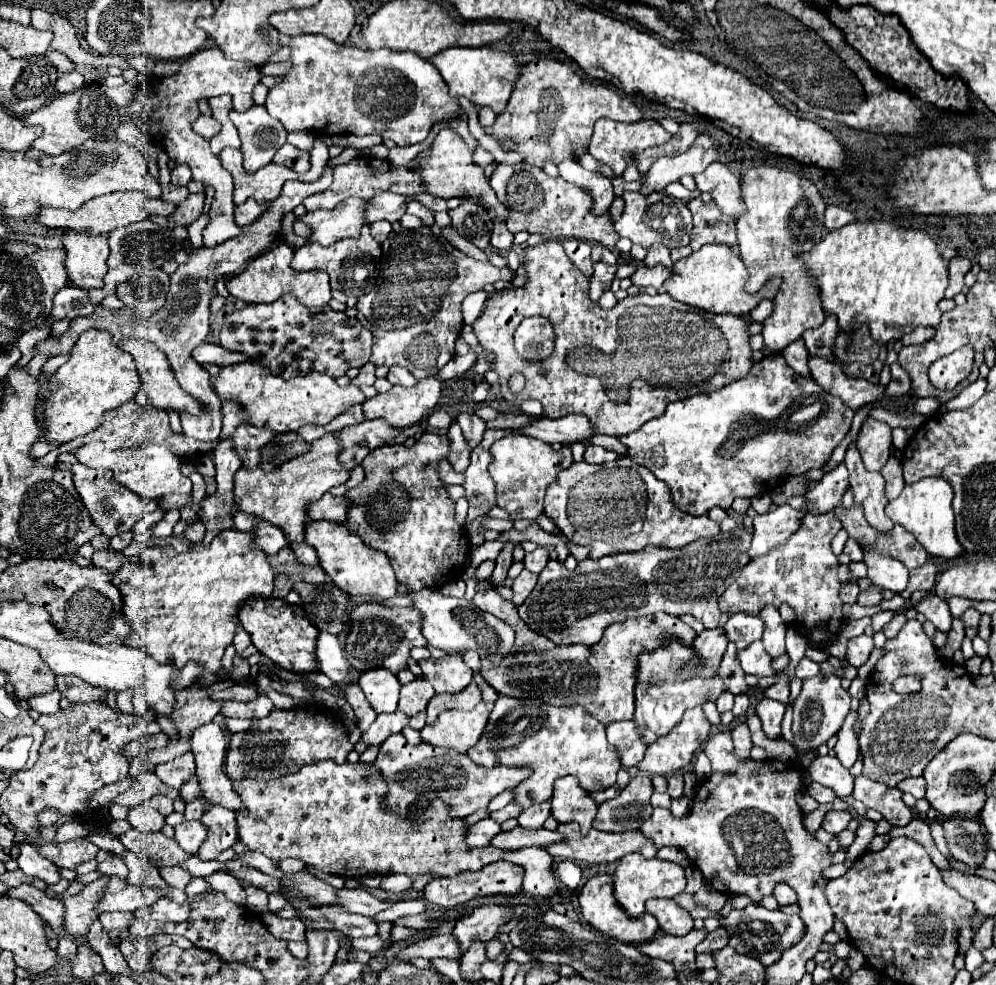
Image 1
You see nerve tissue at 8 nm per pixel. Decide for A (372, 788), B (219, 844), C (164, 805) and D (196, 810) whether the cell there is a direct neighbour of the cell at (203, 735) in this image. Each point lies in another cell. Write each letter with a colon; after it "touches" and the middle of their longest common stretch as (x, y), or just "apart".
A: touches (238, 796)
B: touches (223, 806)
C: apart
D: touches (206, 798)

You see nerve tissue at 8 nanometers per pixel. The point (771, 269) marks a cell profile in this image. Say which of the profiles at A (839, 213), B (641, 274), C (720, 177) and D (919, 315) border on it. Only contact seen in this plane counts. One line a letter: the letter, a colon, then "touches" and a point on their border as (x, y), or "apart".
A: touches (824, 217)
B: apart
C: touches (741, 199)
D: touches (811, 276)

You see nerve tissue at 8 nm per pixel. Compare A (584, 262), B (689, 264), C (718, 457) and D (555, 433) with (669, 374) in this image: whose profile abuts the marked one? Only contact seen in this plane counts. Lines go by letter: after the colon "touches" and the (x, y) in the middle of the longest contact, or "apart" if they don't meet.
A: touches (576, 267)
B: touches (702, 309)
C: touches (689, 398)
D: touches (571, 414)

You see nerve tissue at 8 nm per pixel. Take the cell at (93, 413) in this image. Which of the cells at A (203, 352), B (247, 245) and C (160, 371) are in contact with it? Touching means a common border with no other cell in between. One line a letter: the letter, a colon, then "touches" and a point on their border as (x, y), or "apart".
A: apart
B: touches (95, 328)
C: touches (135, 367)

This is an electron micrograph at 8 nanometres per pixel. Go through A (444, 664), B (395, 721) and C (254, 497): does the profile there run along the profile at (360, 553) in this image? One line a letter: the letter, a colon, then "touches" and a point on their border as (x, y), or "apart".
A: apart
B: apart
C: touches (304, 531)

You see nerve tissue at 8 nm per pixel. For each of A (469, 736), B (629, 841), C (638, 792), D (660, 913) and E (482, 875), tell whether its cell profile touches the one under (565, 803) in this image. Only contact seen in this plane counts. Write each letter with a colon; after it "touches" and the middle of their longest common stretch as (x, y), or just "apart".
A: apart
B: touches (579, 827)
C: touches (595, 815)
D: apart
E: apart

